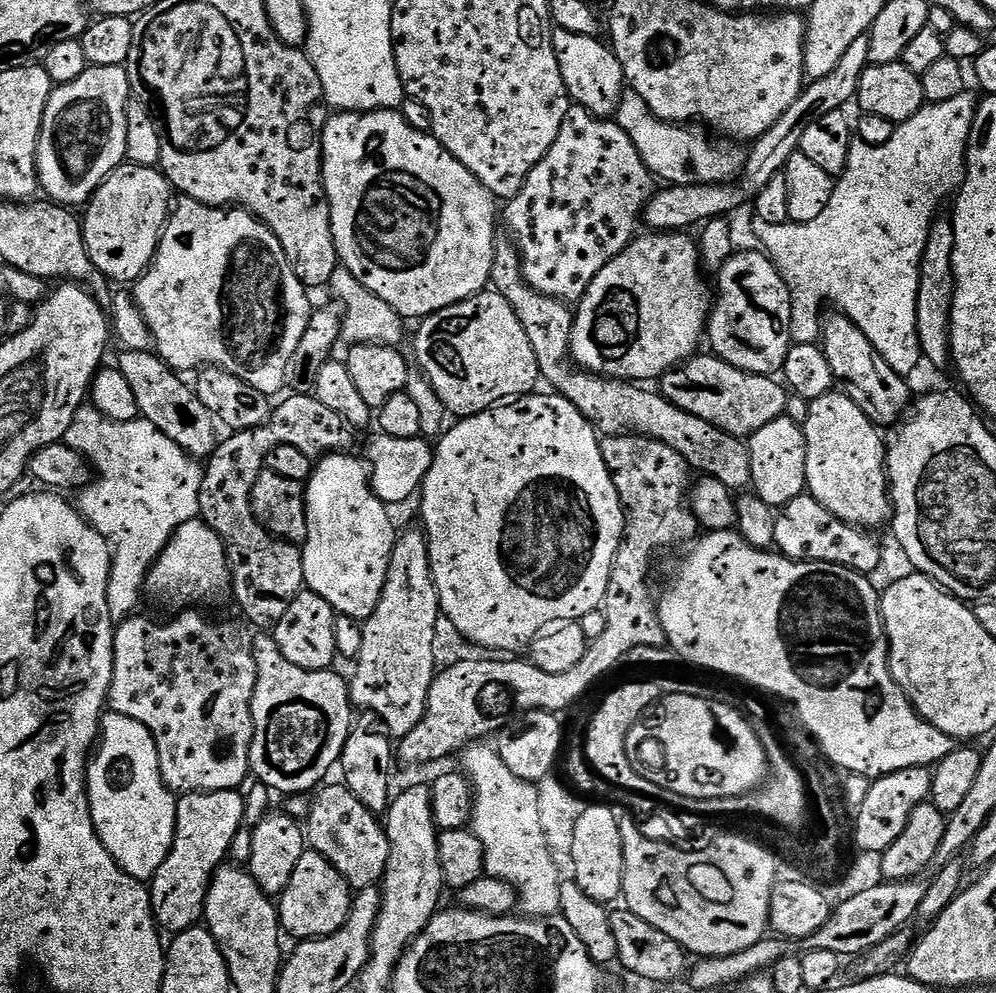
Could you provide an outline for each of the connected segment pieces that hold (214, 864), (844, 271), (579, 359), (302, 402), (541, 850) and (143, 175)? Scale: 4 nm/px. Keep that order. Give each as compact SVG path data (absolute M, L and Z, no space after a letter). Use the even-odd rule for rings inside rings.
M236 790L189 792L177 799L172 849L150 881L152 913L165 933L185 932L203 921L204 903L212 876L229 859L231 840L245 820L245 797Z
M966 90L958 94L958 98L950 98L950 102L925 103L914 118L896 125L890 142L882 146L867 146L860 137L853 137L853 148L847 155L848 167L842 177L844 188L833 187L821 219L805 224L751 221L752 232L760 239L759 247L776 265L792 295L790 334L793 344L817 343L820 303L833 300L836 303L833 305L850 317L870 342L874 342L874 350L886 358L890 370L906 377L917 365L922 355L918 342L918 282L922 254L926 250L926 238L930 238L932 221L937 219L940 200L948 195L949 199L964 183L968 139L977 107L977 97L972 97L971 91Z
M657 232L637 235L590 282L586 294L578 301L572 321L570 356L575 367L625 382L644 382L669 372L684 363L702 344L710 315L708 284L702 271L698 244L691 235L679 232Z
M288 394L284 401L273 407L270 418L262 426L232 432L228 437L217 443L211 456L207 457L203 465L204 477L202 478L200 492L199 519L208 524L210 530L221 539L225 547L225 558L231 572L230 592L236 595L236 604L244 611L244 616L252 624L257 624L257 629L271 629L286 614L290 602L300 592L305 591L304 582L304 553L295 544L287 544L272 536L252 516L252 487L260 472L265 471L266 461L270 450L285 444L298 446L302 454L313 458L327 456L333 452L347 453L352 444L354 429L342 418L342 414L334 414L330 406L322 406L315 394Z
M488 742L470 743L463 749L464 768L469 780L472 782L472 818L470 830L482 842L484 851L485 873L502 882L506 882L518 893L518 904L523 915L529 918L538 916L555 916L560 912L559 890L562 877L550 858L550 850L546 846L546 838L542 830L540 815L538 814L538 790L535 784L517 778L502 762L495 747Z
M127 162L115 168L92 195L83 209L82 225L84 244L89 258L94 266L109 282L117 280L120 286L132 286L140 279L144 269L151 264L156 256L156 248L160 244L160 235L164 232L164 225L168 223L170 209L174 204L174 189L169 184L159 167L147 168Z

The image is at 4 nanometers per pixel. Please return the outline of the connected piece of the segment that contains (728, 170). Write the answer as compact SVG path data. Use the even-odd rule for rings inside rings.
M625 91L620 99L614 122L626 130L630 142L642 154L642 162L651 170L653 177L665 185L694 186L695 184L727 184L735 181L748 160L747 151L739 143L724 142L719 148L700 126L681 126L667 120L659 120L642 102L636 92ZM692 128L692 129L691 129ZM701 128L701 129L700 129ZM741 148L741 149L740 149Z

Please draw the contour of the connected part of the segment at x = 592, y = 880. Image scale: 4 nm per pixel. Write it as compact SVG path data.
M591 804L585 807L578 818L578 826L574 826L574 874L571 879L581 888L586 897L603 906L610 905L611 900L619 901L624 890L624 847L620 833L620 816L612 808L604 804Z

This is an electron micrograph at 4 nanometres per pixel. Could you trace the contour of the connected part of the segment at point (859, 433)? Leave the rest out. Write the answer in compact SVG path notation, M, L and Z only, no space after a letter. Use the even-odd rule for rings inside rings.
M840 390L827 392L822 398L811 401L809 418L804 426L806 438L806 489L830 514L842 518L842 522L855 524L865 530L877 530L889 523L892 510L890 485L886 471L886 440L880 437L881 429L858 410L858 406Z

